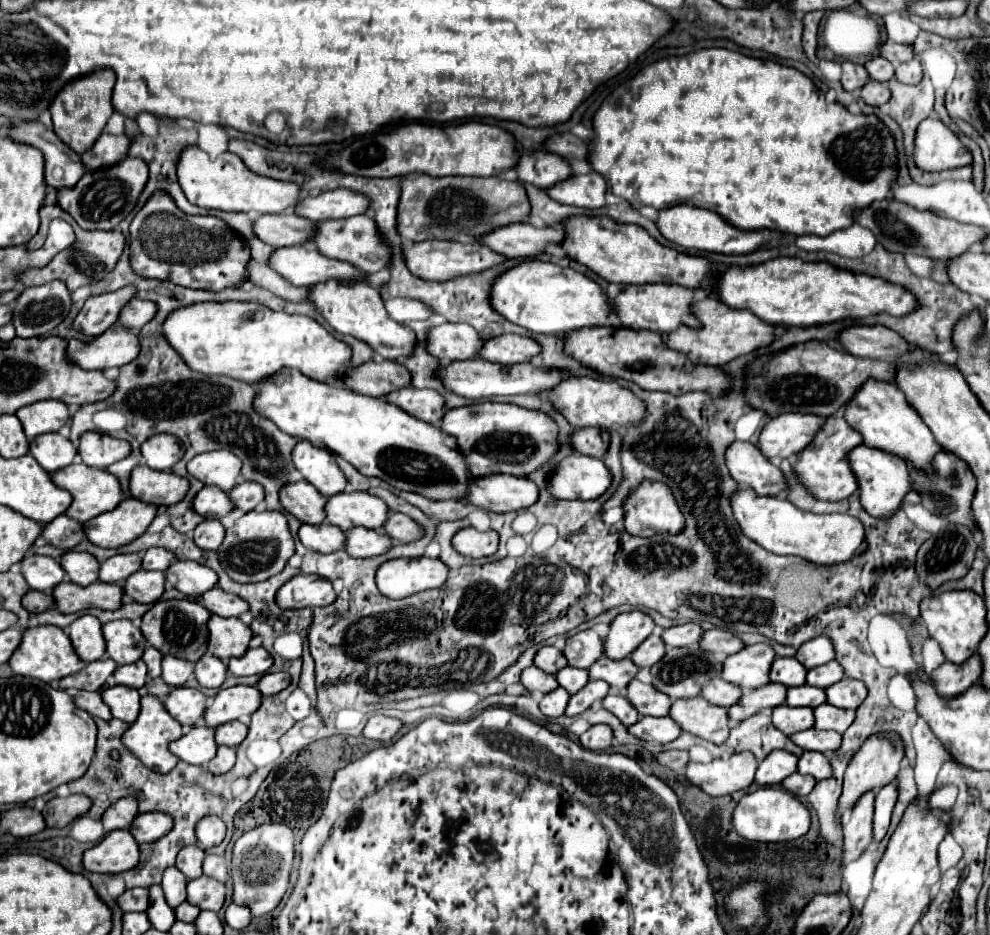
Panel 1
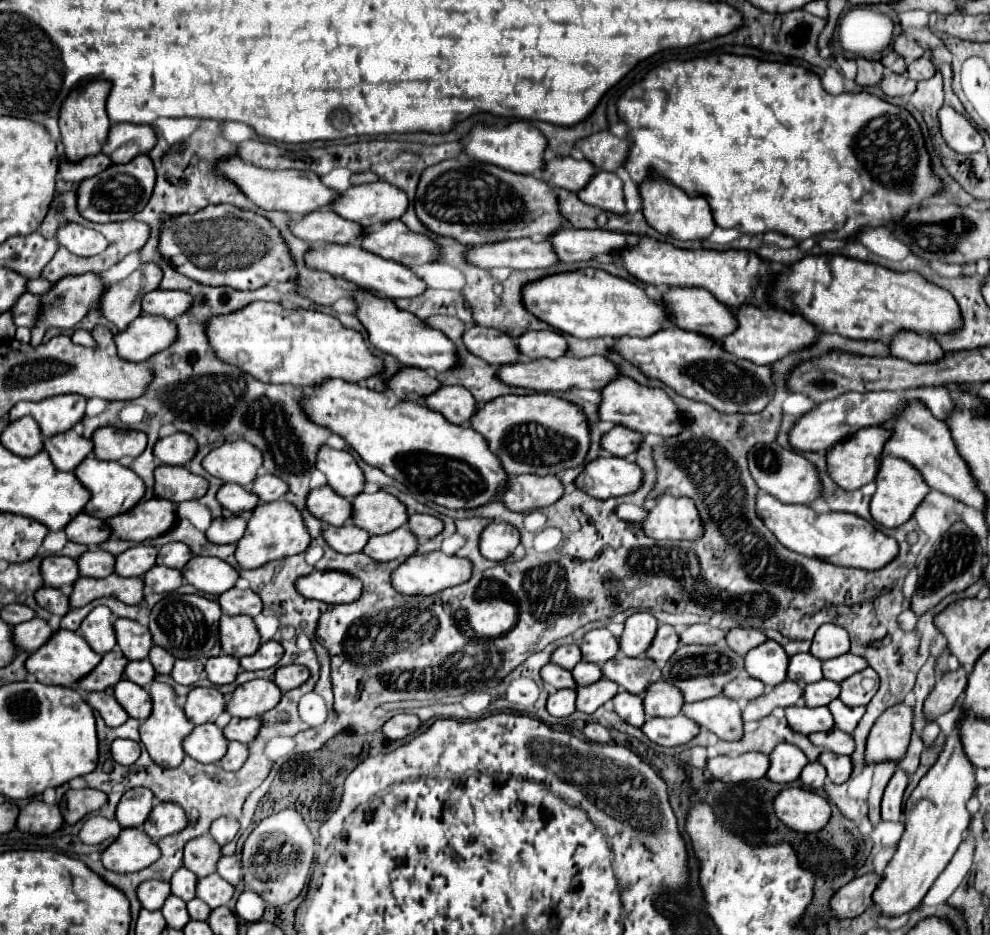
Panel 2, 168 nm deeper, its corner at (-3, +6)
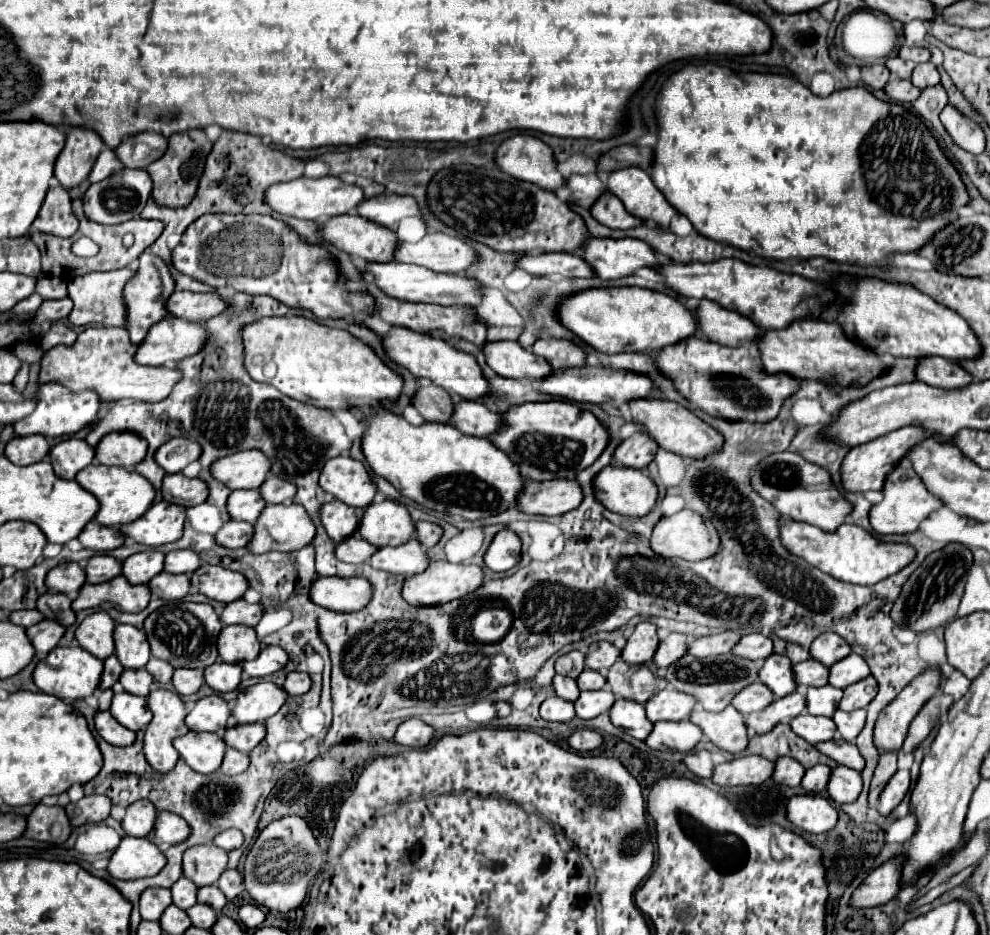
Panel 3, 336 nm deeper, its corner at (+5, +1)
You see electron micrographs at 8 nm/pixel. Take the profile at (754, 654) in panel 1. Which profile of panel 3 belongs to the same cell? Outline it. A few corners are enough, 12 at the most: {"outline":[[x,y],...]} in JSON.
{"outline":[[771,654],[759,668],[759,680],[783,698],[797,690],[791,660]]}

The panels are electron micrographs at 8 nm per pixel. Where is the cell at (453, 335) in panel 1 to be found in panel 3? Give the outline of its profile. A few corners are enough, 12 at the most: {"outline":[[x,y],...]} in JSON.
{"outline":[[485,342],[489,368],[507,378],[539,378],[547,360],[517,342]]}

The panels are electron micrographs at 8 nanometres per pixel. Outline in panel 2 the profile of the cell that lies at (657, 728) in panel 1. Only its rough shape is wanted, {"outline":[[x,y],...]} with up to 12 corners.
{"outline":[[683,713],[647,719],[641,731],[657,745],[677,747],[701,727]]}

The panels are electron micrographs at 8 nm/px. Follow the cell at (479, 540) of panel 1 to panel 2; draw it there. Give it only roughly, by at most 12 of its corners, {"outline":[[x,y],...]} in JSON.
{"outline":[[489,523],[481,533],[481,555],[505,561],[521,535],[509,523]]}

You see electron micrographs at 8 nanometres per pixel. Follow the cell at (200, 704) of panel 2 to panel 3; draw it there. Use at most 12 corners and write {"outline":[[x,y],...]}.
{"outline":[[213,694],[195,702],[185,724],[195,732],[227,728],[231,710]]}

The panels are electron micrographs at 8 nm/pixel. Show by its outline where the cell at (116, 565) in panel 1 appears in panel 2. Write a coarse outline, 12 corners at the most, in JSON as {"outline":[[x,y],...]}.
{"outline":[[137,545],[117,557],[115,573],[143,577],[157,549]]}

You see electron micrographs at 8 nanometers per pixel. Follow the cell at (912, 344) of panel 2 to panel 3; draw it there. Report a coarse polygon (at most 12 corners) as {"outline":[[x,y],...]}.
{"outline":[[941,356],[917,358],[915,378],[937,388],[973,382]]}

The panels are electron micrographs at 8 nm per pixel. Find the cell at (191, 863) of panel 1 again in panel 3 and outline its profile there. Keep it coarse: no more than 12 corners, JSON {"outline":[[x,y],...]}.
{"outline":[[215,844],[183,854],[183,876],[197,886],[215,884],[227,852]]}

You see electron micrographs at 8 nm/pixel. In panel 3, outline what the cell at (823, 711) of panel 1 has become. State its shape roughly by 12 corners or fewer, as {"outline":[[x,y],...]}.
{"outline":[[837,710],[841,738],[853,742],[865,724],[865,710]]}

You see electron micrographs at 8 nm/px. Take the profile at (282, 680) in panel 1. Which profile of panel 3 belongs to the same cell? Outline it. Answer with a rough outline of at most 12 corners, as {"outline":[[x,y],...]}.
{"outline":[[289,672],[283,690],[291,696],[311,688],[307,672]]}

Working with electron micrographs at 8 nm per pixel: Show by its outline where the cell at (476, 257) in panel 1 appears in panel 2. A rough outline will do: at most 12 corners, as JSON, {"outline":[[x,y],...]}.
{"outline":[[547,239],[479,245],[481,269],[547,269],[559,263]]}

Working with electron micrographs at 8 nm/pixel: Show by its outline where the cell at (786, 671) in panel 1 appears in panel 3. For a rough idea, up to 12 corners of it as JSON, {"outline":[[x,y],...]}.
{"outline":[[813,658],[795,664],[797,686],[825,686],[827,666]]}

